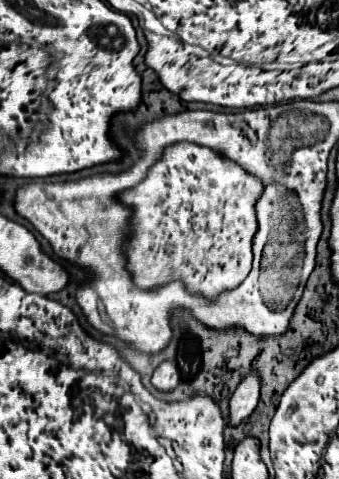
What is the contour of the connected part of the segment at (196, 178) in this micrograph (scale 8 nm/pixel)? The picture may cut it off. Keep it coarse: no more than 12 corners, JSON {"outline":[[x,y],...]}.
{"outline":[[191,142],[139,186],[127,268],[215,296],[249,274],[261,182]]}

